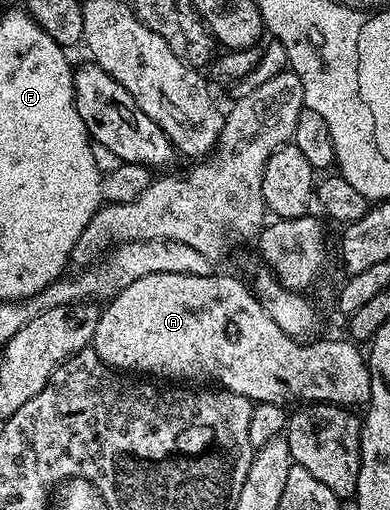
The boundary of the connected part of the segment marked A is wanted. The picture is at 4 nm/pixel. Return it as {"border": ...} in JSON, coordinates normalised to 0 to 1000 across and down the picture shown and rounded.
{"border":[[[441,533],[359,541],[359,549],[300,571],[274,590],[285,592],[272,608],[267,600],[254,614],[236,673],[246,698],[256,698],[269,718],[305,729],[341,729],[397,743],[459,741],[467,753],[556,753],[567,763],[626,776],[654,792],[849,788],[856,796],[928,800],[946,790],[949,712],[941,696],[931,688],[926,694],[918,688],[926,684],[905,669],[826,663],[818,671],[777,675],[762,663],[738,661],[728,643],[718,643],[708,627],[677,612],[638,559],[618,543],[610,545],[559,533],[533,541]]]}

